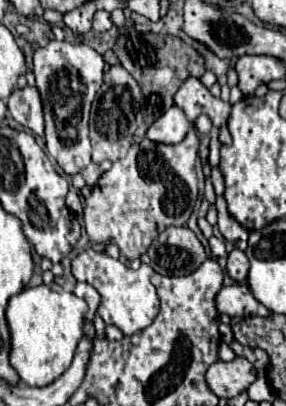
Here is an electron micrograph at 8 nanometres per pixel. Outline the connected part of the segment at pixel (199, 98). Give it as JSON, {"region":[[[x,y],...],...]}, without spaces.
{"region":[[[188,76],[184,80],[184,84],[180,86],[180,90],[174,96],[174,104],[178,104],[184,114],[190,118],[190,122],[194,122],[200,114],[208,114],[212,118],[214,126],[222,126],[226,124],[228,116],[230,116],[230,104],[214,98],[210,94],[210,90],[194,76]]]}

